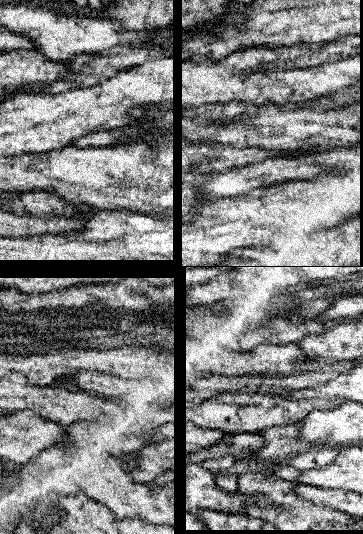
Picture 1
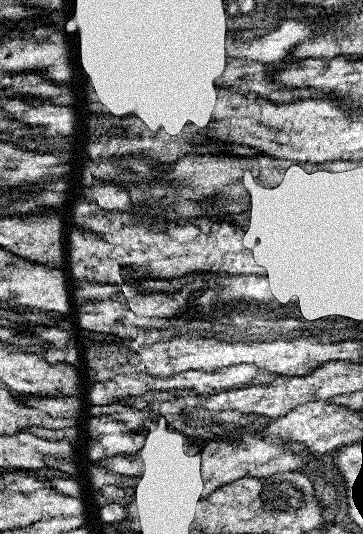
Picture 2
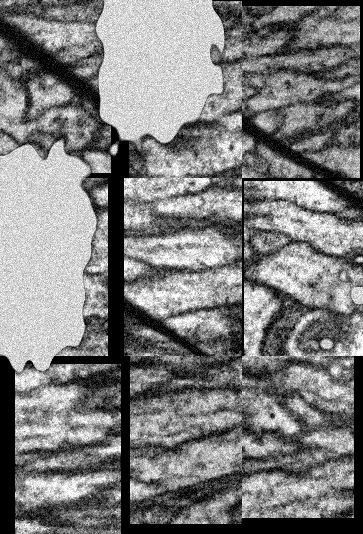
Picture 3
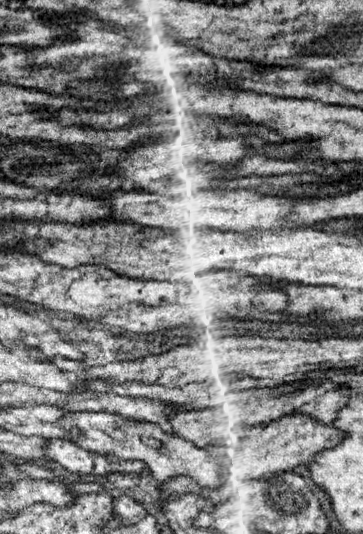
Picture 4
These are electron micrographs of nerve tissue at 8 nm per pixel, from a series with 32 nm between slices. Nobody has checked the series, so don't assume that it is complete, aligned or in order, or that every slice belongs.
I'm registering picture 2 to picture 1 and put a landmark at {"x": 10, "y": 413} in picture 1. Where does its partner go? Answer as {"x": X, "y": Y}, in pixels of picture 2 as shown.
{"x": 335, "y": 400}

